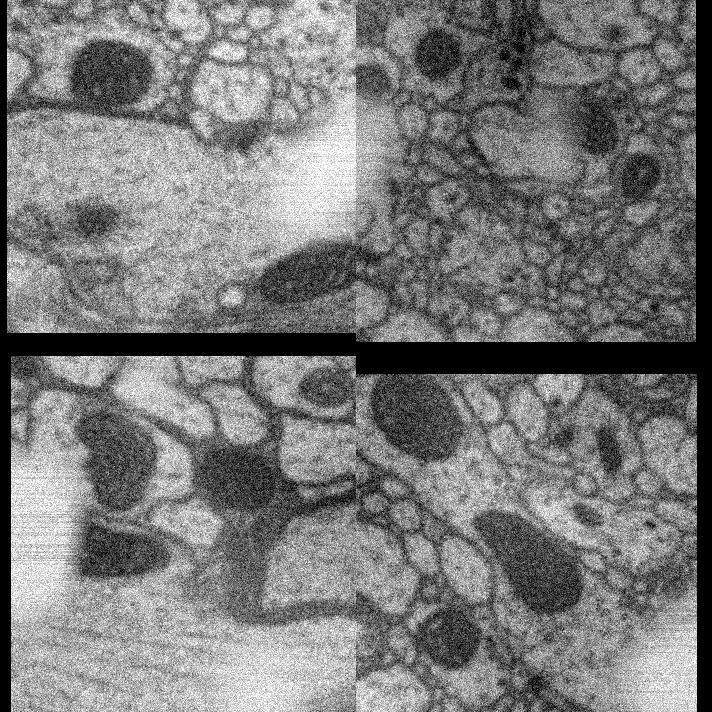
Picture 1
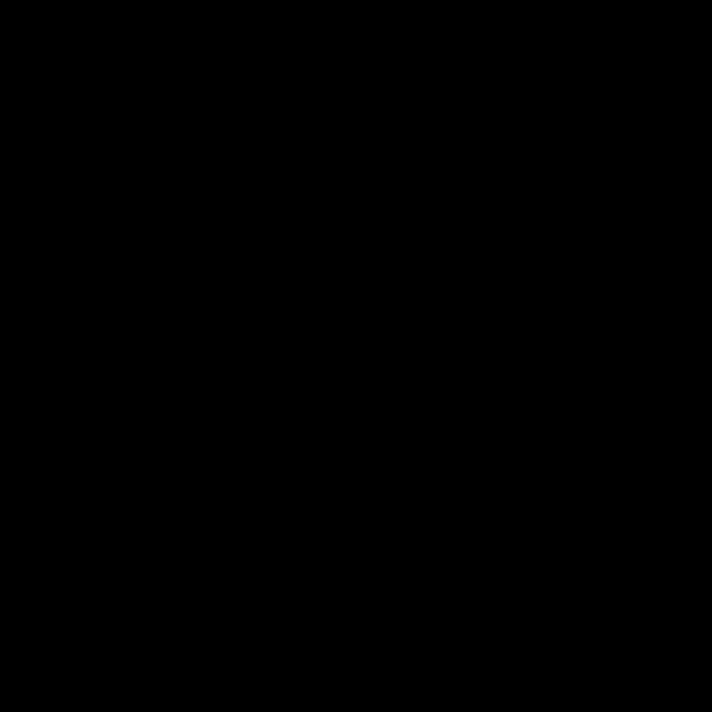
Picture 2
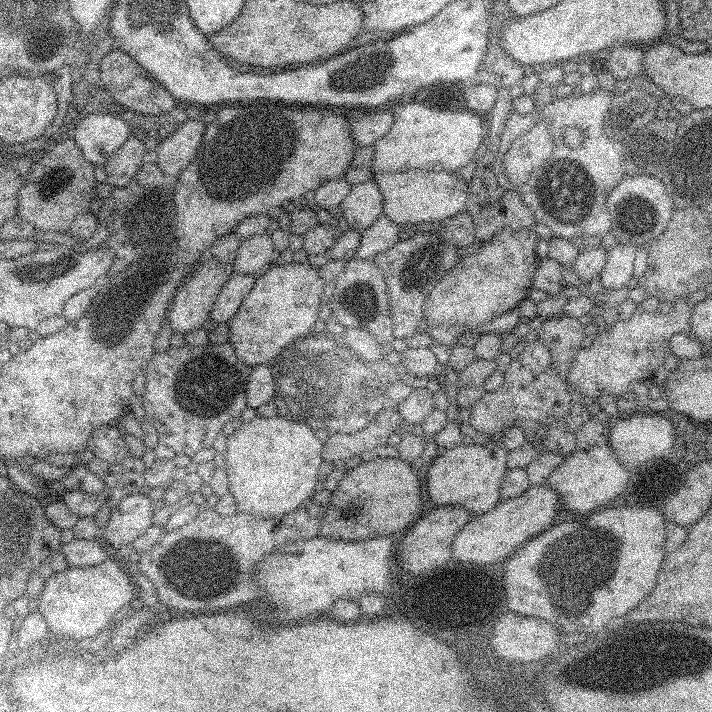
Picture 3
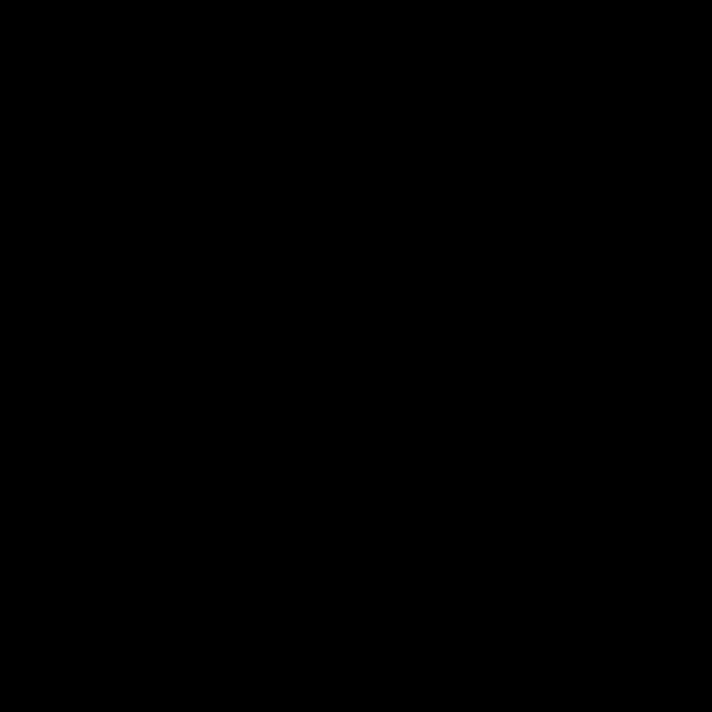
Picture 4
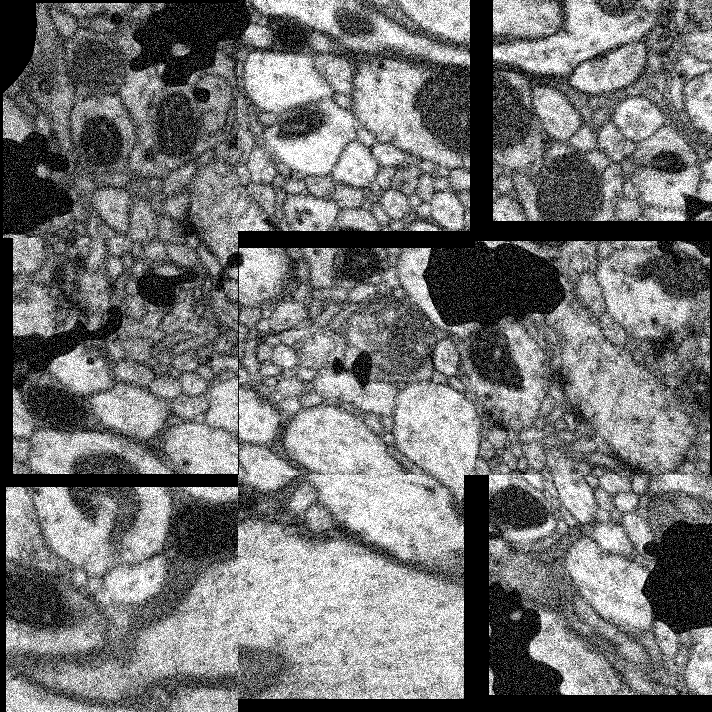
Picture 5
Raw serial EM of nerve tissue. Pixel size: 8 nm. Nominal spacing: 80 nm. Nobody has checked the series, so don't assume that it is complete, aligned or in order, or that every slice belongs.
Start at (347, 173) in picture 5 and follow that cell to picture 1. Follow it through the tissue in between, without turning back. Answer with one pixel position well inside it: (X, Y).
(637, 67)

